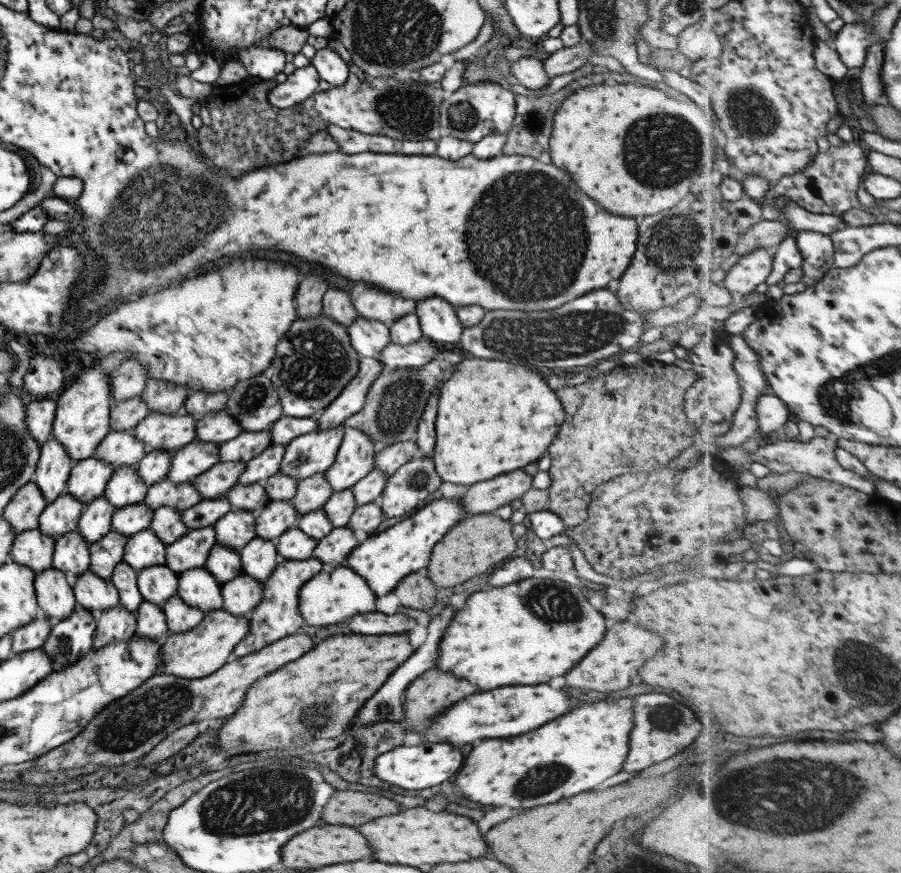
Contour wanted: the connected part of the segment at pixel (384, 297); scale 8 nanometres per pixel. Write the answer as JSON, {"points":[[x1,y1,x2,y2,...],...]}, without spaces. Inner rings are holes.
{"points":[[355,283,349,291,349,300,355,308,356,316,390,325,395,319,415,312,415,300,397,298,385,290,369,287,364,283]]}

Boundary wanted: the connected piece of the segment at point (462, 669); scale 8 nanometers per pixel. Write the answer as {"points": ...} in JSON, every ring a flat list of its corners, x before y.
{"points":[[531,577,509,586,473,592,453,614,445,634,439,640,439,658,435,662,437,670,455,674,455,678,471,682,477,690,493,690,499,686,517,684,533,686,549,682,555,676,563,676,589,652,589,648,601,640,605,632,603,614,587,602,579,589,558,579]]}

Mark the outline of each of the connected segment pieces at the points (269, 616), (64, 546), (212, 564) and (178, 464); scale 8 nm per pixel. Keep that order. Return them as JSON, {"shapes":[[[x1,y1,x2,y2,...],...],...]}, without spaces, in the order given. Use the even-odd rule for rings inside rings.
{"shapes":[[[313,556,307,558,307,560,284,560,279,558,277,566,271,572,271,576,263,583,260,601,251,610,247,633,243,635,241,641,235,644,231,658,251,654,272,644,279,638,301,631,304,622,299,609,297,609,297,602,299,602,297,594,299,594,301,585,321,570,321,565,321,562]],[[71,530,54,540,51,566,63,574,71,572,75,576,88,570,88,544,77,530]],[[217,543,210,548,203,567,215,578,215,582,219,582,219,585,233,580,242,572,238,552,223,548]],[[193,440,173,452,167,478,173,484,191,482,198,474,211,468,219,460,218,445]]]}

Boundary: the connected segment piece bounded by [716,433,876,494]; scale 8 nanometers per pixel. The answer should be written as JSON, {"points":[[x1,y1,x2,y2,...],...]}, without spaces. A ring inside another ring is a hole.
{"points":[[833,433,829,438,815,436,809,442,799,442,787,438,784,441,777,441,765,447,759,447,753,454,744,452,740,445,736,447,729,445,729,447,721,448,716,455,729,464,730,467,735,467,739,462,746,463,747,465,750,465,752,462,759,462,761,464,767,464,771,472,784,473,793,470,804,475,811,474,811,476,817,478,833,480,839,482,839,484,843,484,843,486,861,490,861,492,865,492,865,494,876,492,875,478,865,478,865,476,861,476,861,474,857,475,853,471,843,468,843,466,837,462,835,450,837,450,838,441,839,439,835,438,835,434]]}

